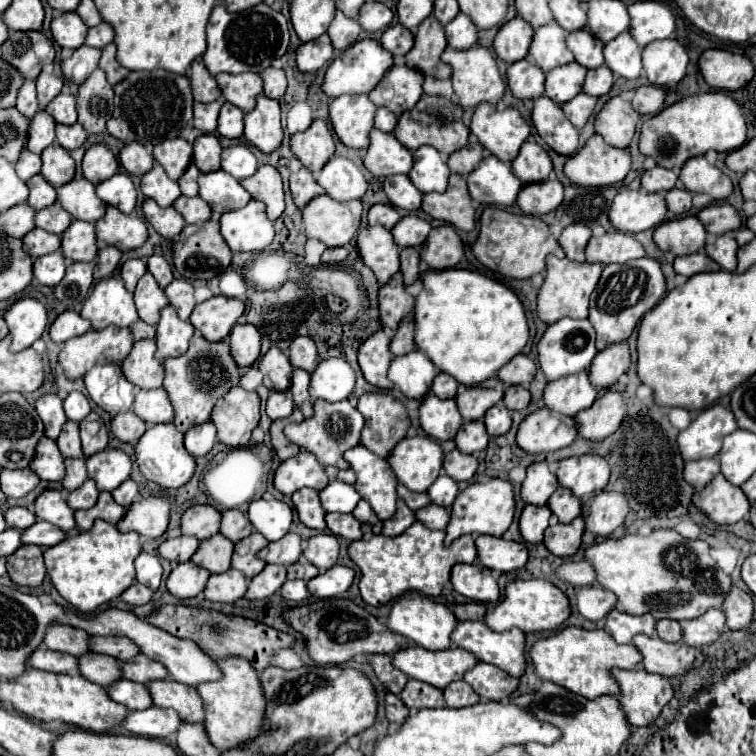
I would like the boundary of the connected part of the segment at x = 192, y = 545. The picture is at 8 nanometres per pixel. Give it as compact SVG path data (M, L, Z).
M179 535L173 539L165 539L157 551L159 551L159 557L163 557L171 563L183 563L183 561L191 559L191 555L197 551L197 547L199 547L199 539Z

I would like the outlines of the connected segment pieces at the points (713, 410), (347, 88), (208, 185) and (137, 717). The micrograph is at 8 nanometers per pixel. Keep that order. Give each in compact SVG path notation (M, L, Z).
M713 405L699 413L699 417L677 435L677 445L685 461L715 457L721 451L723 437L737 429L731 409Z
M361 39L353 43L347 51L343 51L329 67L321 85L321 91L327 97L339 97L339 95L361 95L371 93L375 85L381 81L381 77L393 67L393 55L389 55L387 49L375 39Z
M221 169L199 175L199 197L217 213L239 209L251 201L241 183Z
M149 707L145 711L129 711L123 727L133 735L165 739L177 733L181 725L181 717L175 709L159 709Z

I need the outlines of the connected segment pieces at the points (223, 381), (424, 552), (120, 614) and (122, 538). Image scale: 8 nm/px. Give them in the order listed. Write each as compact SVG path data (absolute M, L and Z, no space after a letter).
M199 333L191 339L191 347L187 353L175 359L167 359L163 363L165 369L165 379L163 379L163 389L167 391L175 417L173 423L179 427L179 431L189 431L195 425L207 423L211 409L215 401L227 393L229 387L239 385L239 367L229 355L229 343L219 341L211 343L203 339Z
M415 521L407 531L403 531L403 535L397 537L375 535L368 523L362 525L362 531L363 537L349 545L349 557L361 569L361 597L373 607L381 607L407 591L437 597L443 591L443 585L449 581L449 573L455 563L473 563L477 559L475 541L471 535L459 537L455 543L451 543L451 547L443 547L445 531L431 531L419 521Z
M107 609L97 615L89 615L89 617L81 617L81 615L73 613L73 627L85 629L89 635L117 635L117 637L133 639L139 645L141 653L163 663L169 669L169 679L185 683L185 685L199 685L199 683L207 683L207 681L217 681L223 675L217 661L213 661L209 655L205 655L195 643L191 643L187 639L175 639L175 635L161 631L159 627L153 627L151 623L133 615L131 611Z
M97 519L89 531L83 531L79 535L67 537L59 545L47 547L43 551L43 557L45 557L47 575L49 575L49 579L53 583L53 587L59 591L59 595L67 603L71 603L75 609L79 609L81 613L91 613L99 605L111 601L113 597L119 597L135 581L133 561L135 561L135 557L139 553L141 553L141 545L139 545L139 535L137 533L121 533L115 525L111 525L111 523L103 521L103 519Z

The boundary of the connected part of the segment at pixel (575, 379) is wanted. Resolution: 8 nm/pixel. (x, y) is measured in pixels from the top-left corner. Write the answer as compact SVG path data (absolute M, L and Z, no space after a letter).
M587 371L575 373L567 379L547 383L543 391L543 403L551 411L575 417L579 411L589 409L597 399L597 389L591 385Z

